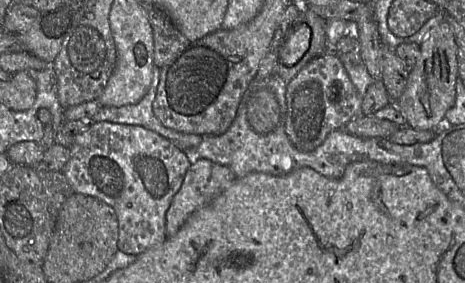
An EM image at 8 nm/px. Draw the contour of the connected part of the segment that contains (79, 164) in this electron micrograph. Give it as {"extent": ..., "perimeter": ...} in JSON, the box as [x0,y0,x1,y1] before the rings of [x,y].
{"extent":[61,121,191,255],"perimeter":[[[108,121],[92,123],[74,136],[73,144],[68,148],[70,159],[61,172],[67,178],[74,193],[96,197],[114,208],[118,218],[120,251],[139,255],[166,239],[166,212],[191,166],[185,151],[176,147],[169,139],[142,126]]]}

